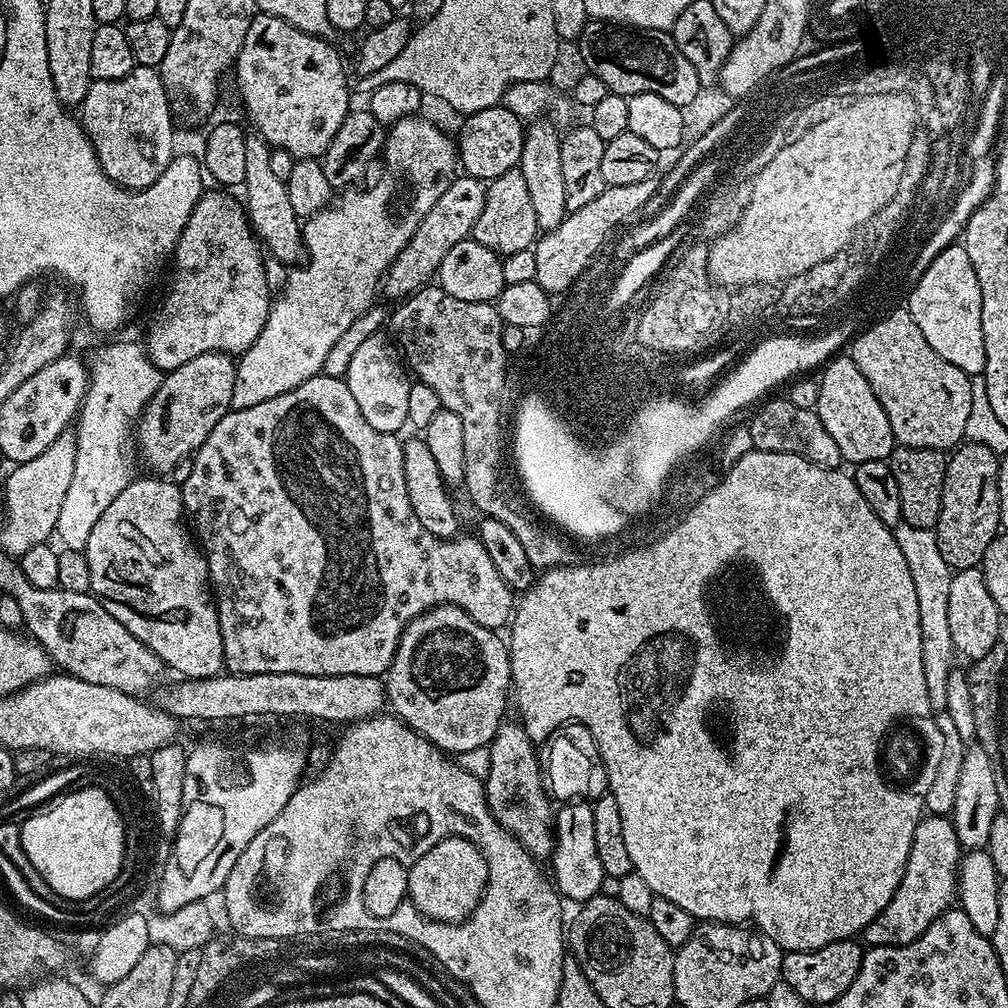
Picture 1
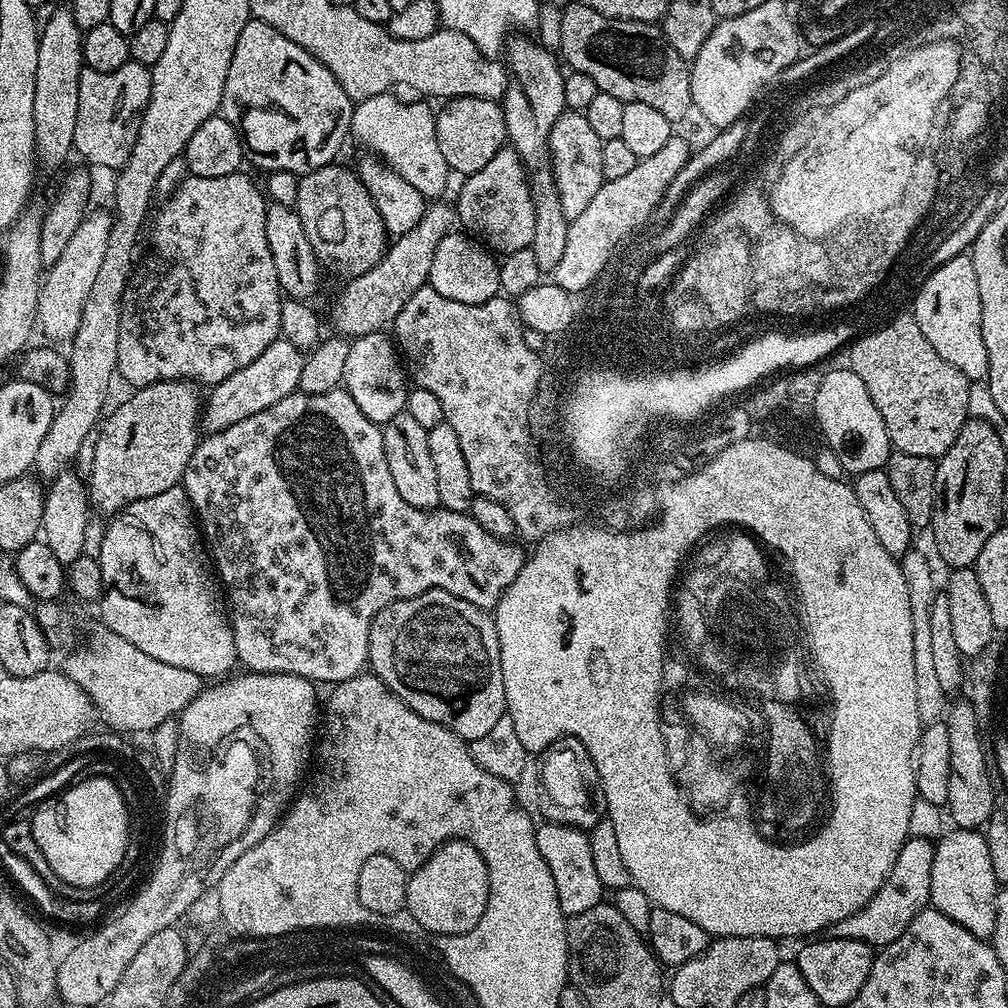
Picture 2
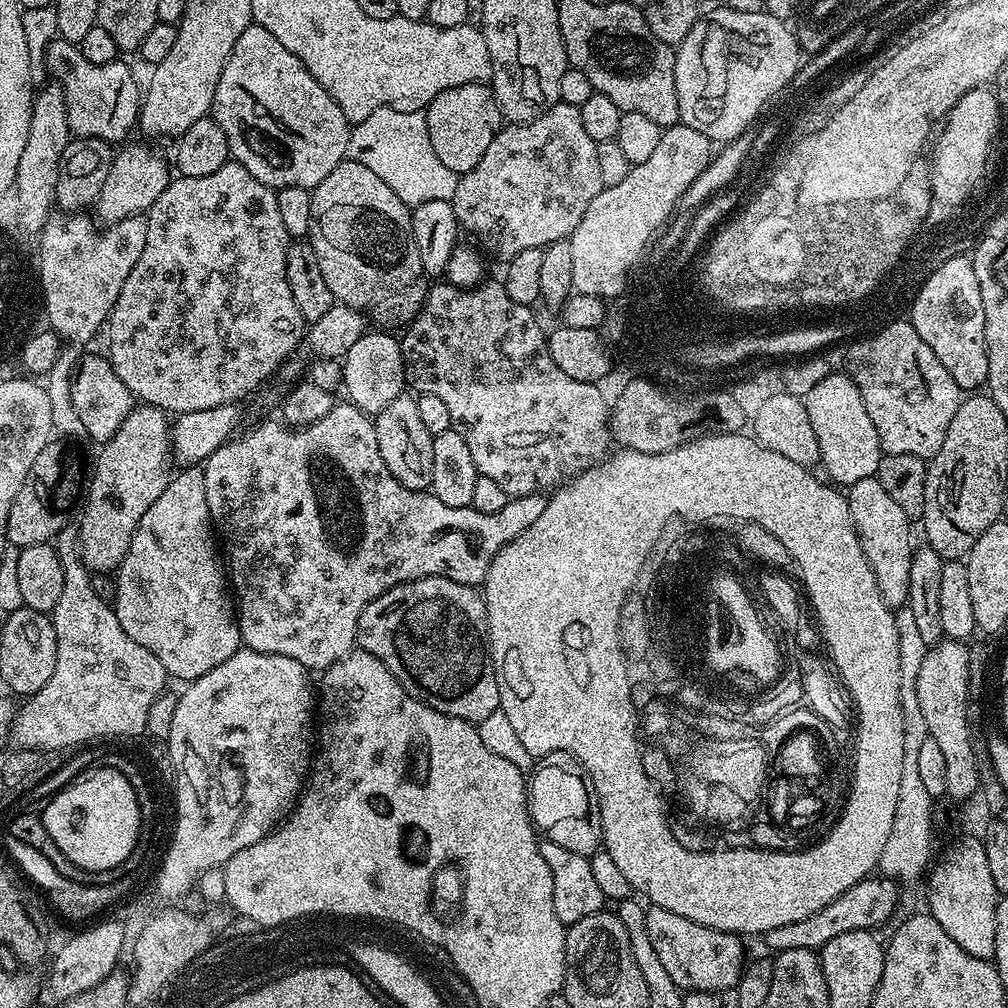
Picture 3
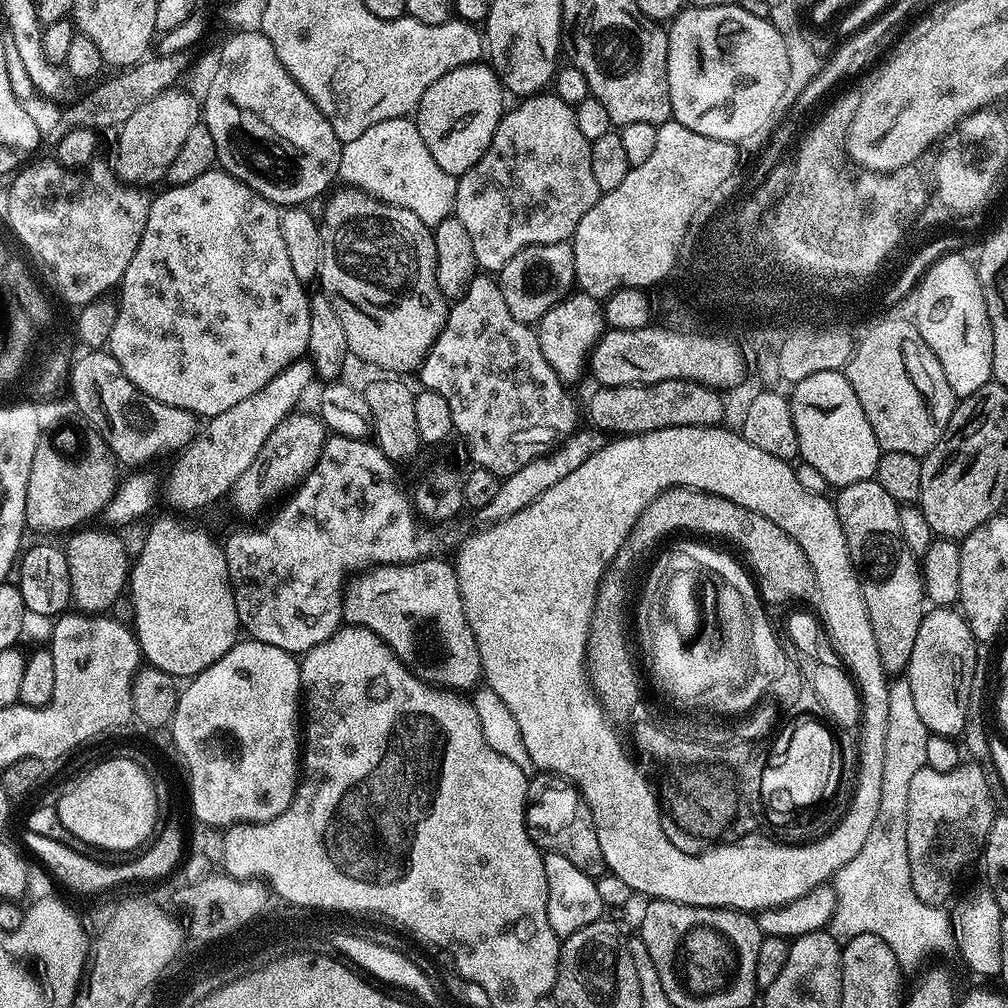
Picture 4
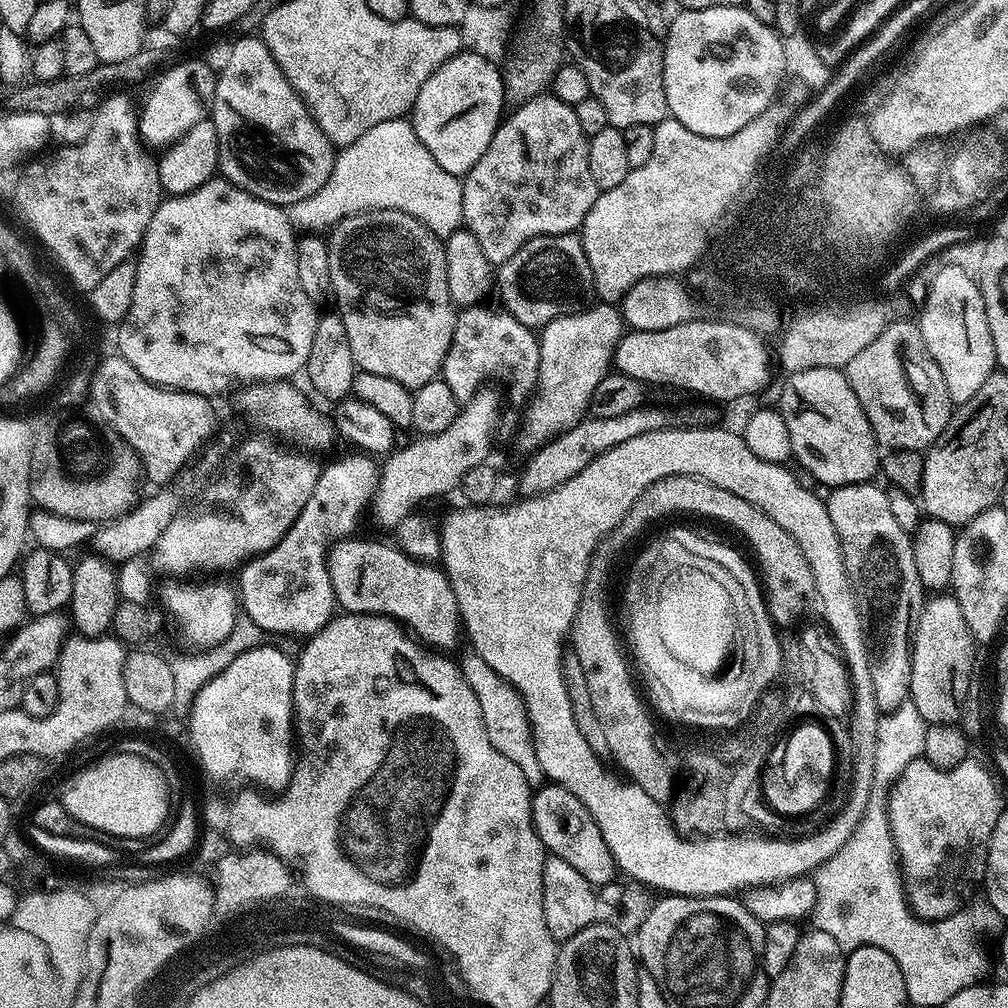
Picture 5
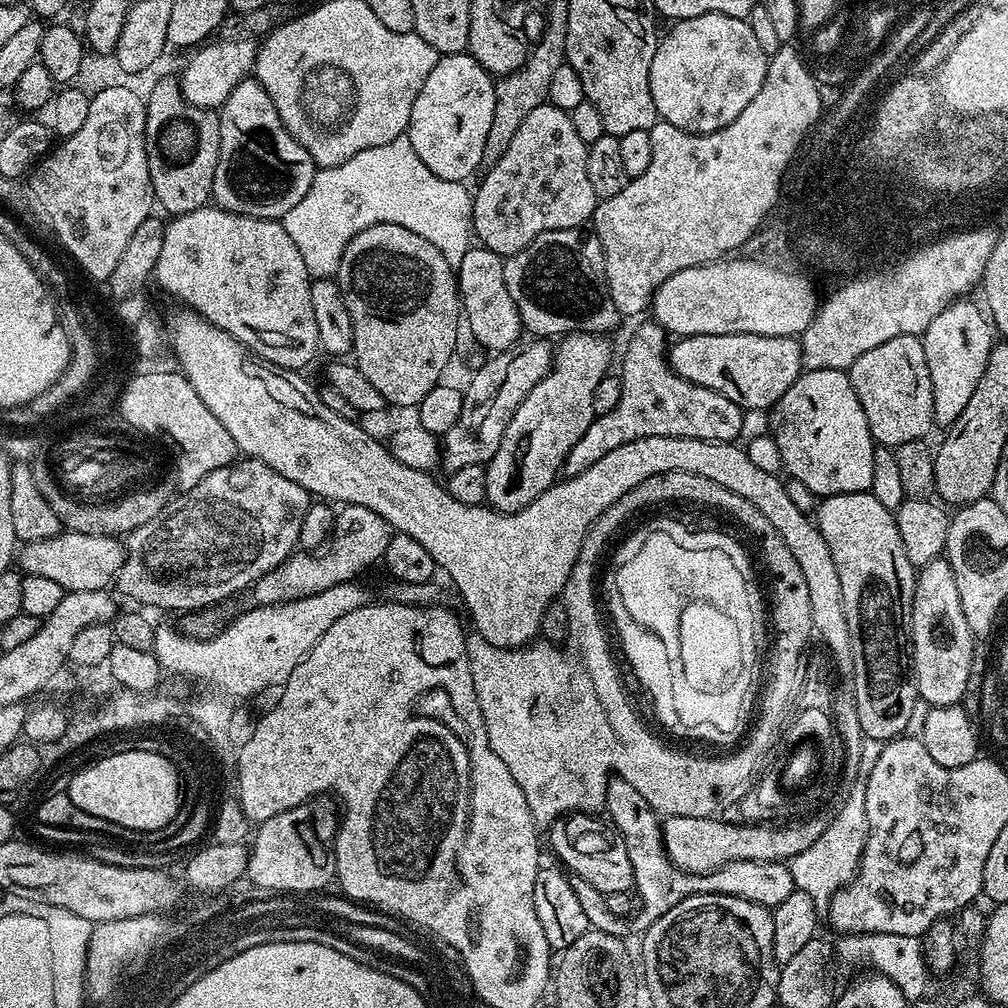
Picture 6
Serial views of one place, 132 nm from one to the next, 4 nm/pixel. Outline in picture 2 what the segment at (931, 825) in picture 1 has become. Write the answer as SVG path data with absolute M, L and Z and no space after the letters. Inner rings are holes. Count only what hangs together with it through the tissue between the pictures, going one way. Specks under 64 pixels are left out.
M912 836L902 846L894 862L892 872L870 902L862 906L850 918L832 925L830 932L835 938L861 940L873 946L883 946L902 938L906 926L914 922L919 912L930 904L930 866L934 866L934 844L920 836Z

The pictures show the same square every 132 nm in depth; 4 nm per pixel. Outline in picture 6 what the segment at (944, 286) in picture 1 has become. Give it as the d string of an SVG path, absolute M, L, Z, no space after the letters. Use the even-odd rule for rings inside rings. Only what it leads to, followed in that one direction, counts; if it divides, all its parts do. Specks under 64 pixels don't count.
M961 298L944 308L942 314L938 314L938 318L934 318L934 322L930 322L922 334L930 382L934 390L937 425L950 426L966 410L966 402L970 402L970 397L978 386L978 378L982 378L986 370L986 362L994 343L989 317L983 311L980 313L970 301L971 299Z

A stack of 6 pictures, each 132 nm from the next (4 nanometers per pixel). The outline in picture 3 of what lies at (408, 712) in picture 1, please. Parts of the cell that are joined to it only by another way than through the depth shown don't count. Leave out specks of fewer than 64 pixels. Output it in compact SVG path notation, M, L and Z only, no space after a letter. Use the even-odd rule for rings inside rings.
M423 576L417 580L402 582L390 590L386 590L378 598L374 598L369 602L366 610L362 610L362 614L358 618L356 644L363 651L374 654L374 658L381 660L386 666L386 670L390 670L390 674L394 674L394 678L398 678L398 682L411 696L416 696L423 704L429 704L431 708L438 710L442 714L450 714L454 718L478 722L482 718L494 714L499 709L500 683L496 680L496 668L492 665L492 654L488 650L488 615L486 614L486 606L484 605L483 595L471 584L454 582L450 578L442 578L441 576Z

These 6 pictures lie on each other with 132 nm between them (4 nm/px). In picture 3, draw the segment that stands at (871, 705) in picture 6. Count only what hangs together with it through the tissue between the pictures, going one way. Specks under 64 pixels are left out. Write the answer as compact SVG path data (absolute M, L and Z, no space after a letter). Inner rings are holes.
M873 478L854 482L847 489L846 495L856 533L862 542L862 550L874 570L878 590L889 608L899 610L908 603L910 562L914 551L913 525L908 516L902 514L902 510L894 503L894 498L890 498L890 494L886 494L886 489L882 487L880 480Z

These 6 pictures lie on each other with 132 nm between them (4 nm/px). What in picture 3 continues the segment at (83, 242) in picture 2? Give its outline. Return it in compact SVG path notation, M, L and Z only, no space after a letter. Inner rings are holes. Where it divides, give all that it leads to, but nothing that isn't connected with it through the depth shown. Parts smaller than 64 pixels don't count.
M129 143L127 146L124 146L124 147L129 146L129 148L124 148L124 149L121 150L121 152L119 150L115 153L115 155L113 155L112 165L110 166L109 173L106 175L106 182L103 183L101 193L98 194L98 196L96 198L96 201L94 203L94 212L95 212L95 210L97 212L97 213L95 212L95 215L97 217L99 217L99 219L101 221L103 221L102 219L104 219L103 223L105 225L117 224L117 222L119 220L121 220L122 218L130 218L131 216L138 216L138 215L147 213L148 208L150 206L154 206L154 202L158 202L158 194L162 194L162 190L166 190L166 186L168 185L168 182L169 182L169 179L170 179L170 173L168 173L168 168L169 168L169 172L170 172L169 161L168 161L168 164L167 164L167 162L164 161L163 158L160 157L159 154L156 153L154 149L147 148L147 146L144 145L144 144L132 144L132 145L131 144L132 143Z

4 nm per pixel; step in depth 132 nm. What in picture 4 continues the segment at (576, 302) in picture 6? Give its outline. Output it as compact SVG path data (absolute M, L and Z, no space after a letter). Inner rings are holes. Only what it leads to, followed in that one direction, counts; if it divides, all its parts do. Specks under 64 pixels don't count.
M571 243L535 244L518 250L518 254L514 254L514 258L510 258L506 266L502 266L498 283L510 314L514 314L518 322L535 325L544 317L546 310L563 299L576 284Z

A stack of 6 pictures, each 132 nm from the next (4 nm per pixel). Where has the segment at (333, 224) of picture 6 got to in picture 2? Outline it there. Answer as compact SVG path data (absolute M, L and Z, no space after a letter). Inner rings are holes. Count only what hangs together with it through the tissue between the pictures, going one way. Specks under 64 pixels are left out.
M392 92L374 94L374 98L359 101L352 109L353 137L365 144L371 155L381 159L393 172L397 172L414 190L426 198L440 198L448 188L450 169L436 137L436 112L431 103L420 98L399 100Z

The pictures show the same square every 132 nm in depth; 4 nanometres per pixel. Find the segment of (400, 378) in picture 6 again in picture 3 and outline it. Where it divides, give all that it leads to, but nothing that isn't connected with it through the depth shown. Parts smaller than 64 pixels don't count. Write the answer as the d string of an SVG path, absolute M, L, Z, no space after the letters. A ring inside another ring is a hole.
M345 158L338 166L334 166L334 170L330 170L330 174L326 174L326 178L322 178L322 182L318 182L318 186L311 189L311 193L310 222L312 224L308 227L307 239L312 245L314 255L318 257L318 267L322 270L322 278L326 281L326 286L330 286L333 301L342 303L347 308L355 308L357 312L365 313L371 319L373 316L380 323L377 325L380 326L388 326L384 324L407 325L408 321L414 319L416 313L424 305L424 299L428 297L430 287L429 281L424 275L418 246L412 237L412 213L409 205L404 204L402 198L398 198L398 194L394 194L394 190L390 190L390 186L386 186L386 182L382 182L382 178L378 178L378 174L374 174L374 170L370 170L370 166L362 166L362 162L351 158Z

